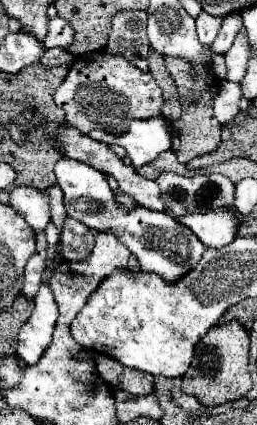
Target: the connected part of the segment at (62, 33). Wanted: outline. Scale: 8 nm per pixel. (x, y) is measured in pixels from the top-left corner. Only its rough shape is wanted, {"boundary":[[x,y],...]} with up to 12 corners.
{"boundary":[[61,17],[49,19],[47,47],[67,49],[75,31]]}

